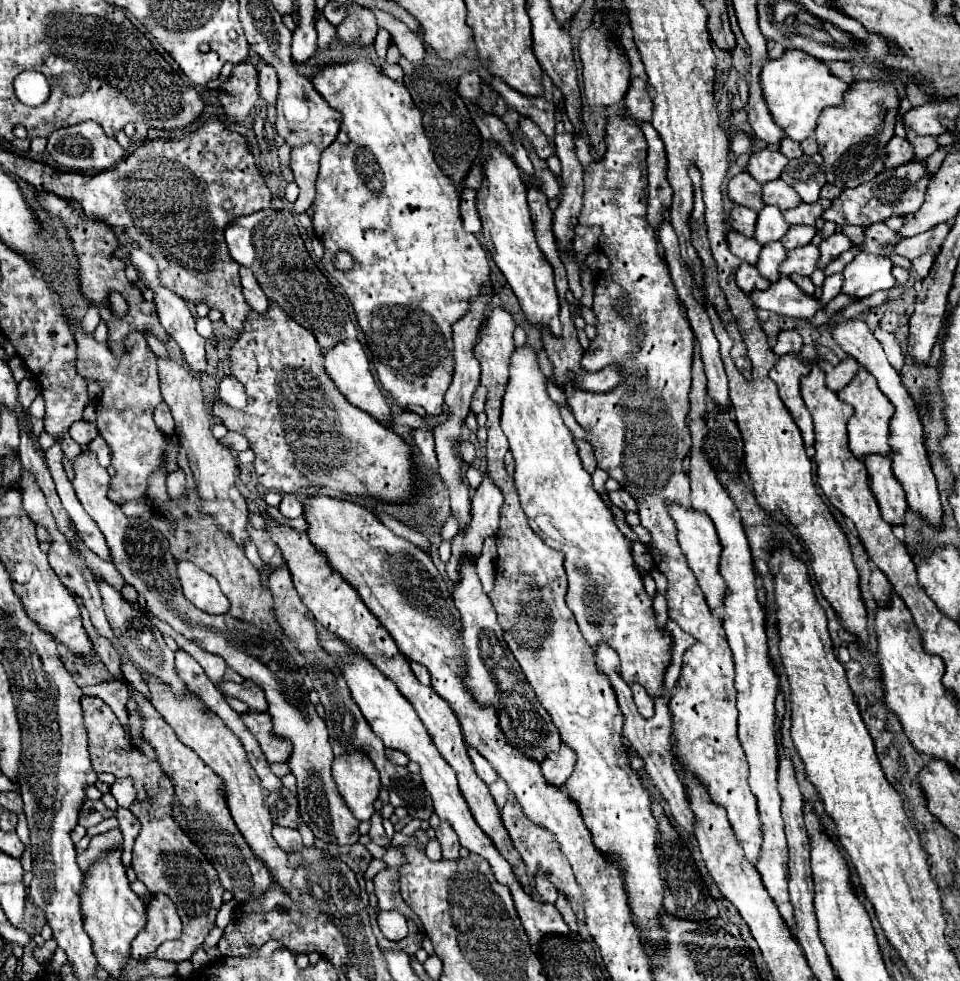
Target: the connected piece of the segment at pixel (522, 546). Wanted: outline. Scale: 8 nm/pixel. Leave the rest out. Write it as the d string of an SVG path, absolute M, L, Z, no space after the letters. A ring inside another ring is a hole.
M500 306L492 310L488 316L488 326L480 336L480 342L474 346L474 354L482 364L482 378L480 384L488 388L488 398L486 398L486 430L488 430L488 442L486 442L486 462L488 462L488 476L490 480L502 490L504 494L504 506L500 508L500 528L496 532L496 544L498 544L498 560L496 560L496 584L494 590L488 594L490 602L494 604L494 610L498 614L498 620L504 628L504 640L508 648L512 650L514 658L518 660L528 684L532 686L538 702L546 708L550 714L554 726L560 732L560 738L564 744L568 744L576 756L578 762L574 766L572 776L566 780L564 788L566 792L576 800L580 806L584 824L592 832L594 844L598 850L608 852L610 856L618 858L618 868L624 868L624 886L626 894L630 900L630 910L638 922L638 928L642 934L646 934L648 942L658 954L662 952L662 938L664 930L660 930L660 910L662 910L662 882L660 882L660 870L658 870L658 858L656 858L656 820L650 810L650 796L638 776L630 768L630 748L626 744L626 738L622 736L622 726L624 726L624 714L616 702L616 694L610 686L610 680L606 674L602 674L596 666L596 654L594 648L588 646L588 642L582 638L574 614L566 606L566 570L564 570L564 554L558 550L552 550L532 534L528 520L524 518L524 510L518 502L518 494L512 482L512 476L506 474L504 470L504 454L508 452L508 440L500 428L500 408L502 408L502 396L508 384L508 366L510 366L510 356L514 352L514 320L512 316Z

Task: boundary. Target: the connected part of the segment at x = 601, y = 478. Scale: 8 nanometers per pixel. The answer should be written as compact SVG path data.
M596 468L596 472L592 474L592 480L594 480L594 488L596 488L596 492L604 498L604 502L606 504L610 504L610 498L608 498L608 492L606 492L606 488L604 488L604 482L608 480L608 474L604 472L604 470L600 470L600 468Z

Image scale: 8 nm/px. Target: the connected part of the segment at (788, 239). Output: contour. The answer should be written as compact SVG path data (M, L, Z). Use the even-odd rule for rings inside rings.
M790 226L788 232L784 234L784 238L780 238L780 242L784 244L786 250L792 250L792 248L798 248L798 246L804 246L808 244L812 238L814 238L816 230L810 226Z

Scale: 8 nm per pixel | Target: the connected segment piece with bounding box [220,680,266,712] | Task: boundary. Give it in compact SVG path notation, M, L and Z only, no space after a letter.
M244 680L242 684L222 682L220 688L222 688L224 694L234 696L234 698L246 702L250 706L250 710L256 710L256 712L264 712L266 710L264 690L260 690L260 686L254 684L254 682L250 682L250 680Z

